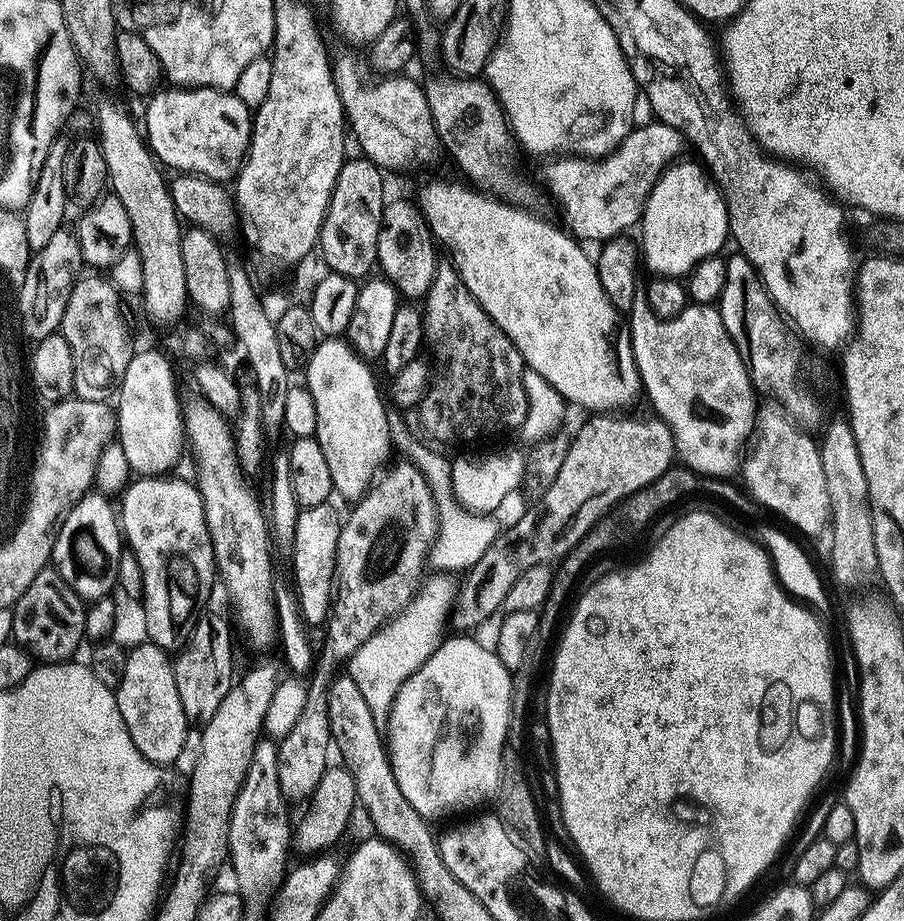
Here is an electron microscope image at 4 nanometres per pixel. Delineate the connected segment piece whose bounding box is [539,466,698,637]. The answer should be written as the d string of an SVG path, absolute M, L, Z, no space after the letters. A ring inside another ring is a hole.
M673 466L662 473L653 484L648 484L642 490L638 490L633 496L627 496L620 501L608 515L603 516L600 521L593 526L586 536L581 536L576 543L568 549L566 555L559 561L552 578L552 589L548 595L548 601L544 607L539 609L541 637L548 636L556 628L556 619L560 616L560 611L564 608L564 603L568 600L568 595L572 592L572 587L576 584L576 579L584 572L584 567L591 562L595 556L600 556L603 552L612 552L615 548L620 548L623 544L628 544L663 508L668 508L671 504L679 502L683 496L688 496L696 488L697 473L687 466Z

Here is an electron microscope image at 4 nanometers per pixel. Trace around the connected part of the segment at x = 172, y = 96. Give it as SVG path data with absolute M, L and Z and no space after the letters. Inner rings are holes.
M167 86L147 97L144 108L143 131L152 155L161 165L176 168L180 174L204 176L207 180L228 182L240 171L244 155L248 152L248 143L252 137L253 113L238 98L235 91L218 88L185 88L183 86Z

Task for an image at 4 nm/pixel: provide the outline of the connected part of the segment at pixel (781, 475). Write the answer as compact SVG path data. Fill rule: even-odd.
M761 403L757 407L755 439L742 456L743 487L759 507L761 504L762 507L777 512L782 519L789 520L798 531L805 532L808 536L816 536L823 528L825 531L829 527L832 519L830 494L826 494L826 474L822 474L820 446L815 439L811 440L804 433L807 431L785 411L784 404L773 403Z

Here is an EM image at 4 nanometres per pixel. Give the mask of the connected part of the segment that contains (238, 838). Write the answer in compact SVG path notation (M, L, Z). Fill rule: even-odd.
M271 739L257 741L228 817L228 862L232 864L237 889L248 898L256 895L263 884L275 885L286 870L286 850L292 842L292 824L290 828L284 806L286 797L282 794L282 786L278 786L279 757L279 747Z

